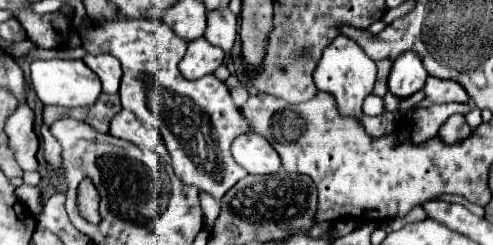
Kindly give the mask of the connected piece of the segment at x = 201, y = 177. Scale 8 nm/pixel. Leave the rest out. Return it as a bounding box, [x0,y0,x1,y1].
[82,18,250,200]

